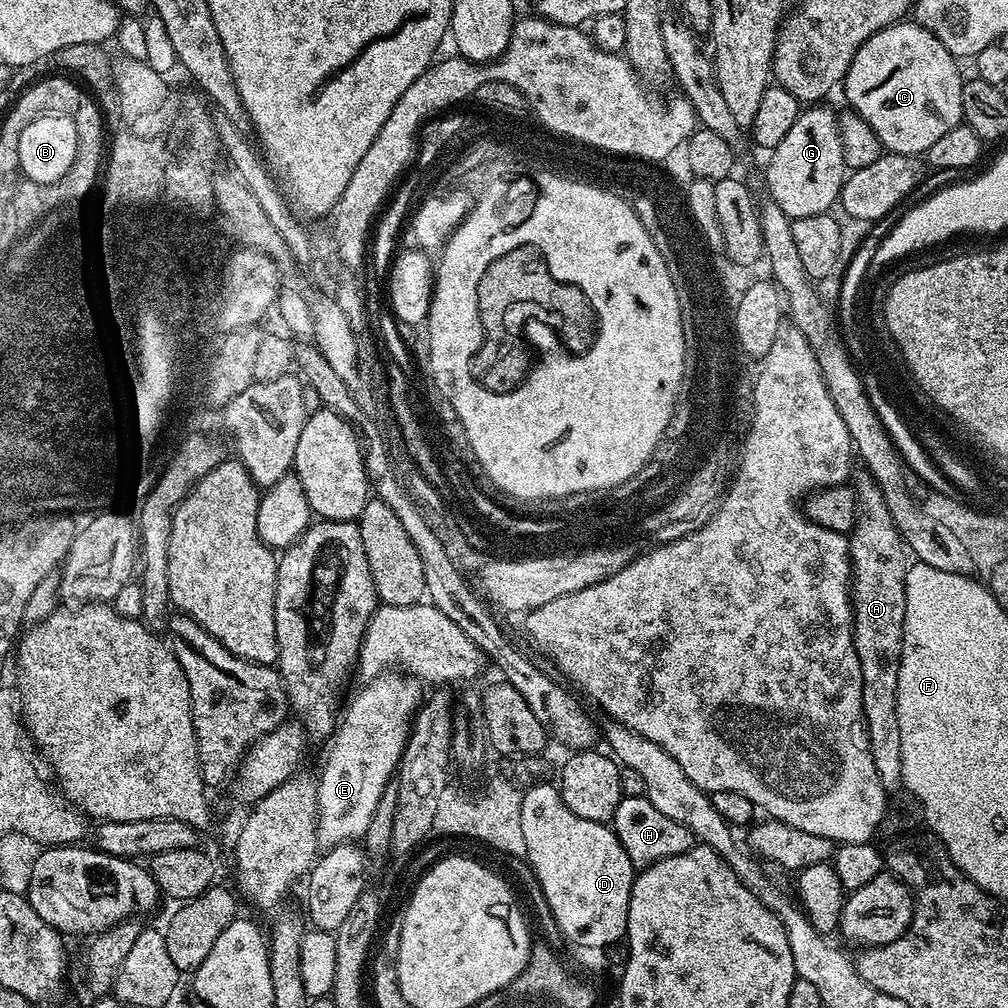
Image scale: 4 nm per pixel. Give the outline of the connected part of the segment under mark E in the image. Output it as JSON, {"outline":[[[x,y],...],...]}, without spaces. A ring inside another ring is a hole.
{"outline":[[[389,670],[384,675],[376,676],[372,680],[367,681],[363,685],[365,687],[353,698],[348,704],[348,709],[343,709],[342,719],[337,723],[334,735],[331,737],[330,743],[327,745],[328,757],[324,760],[324,769],[318,772],[316,781],[316,839],[321,845],[331,846],[333,844],[347,844],[349,842],[359,841],[366,834],[366,830],[370,826],[370,818],[374,818],[374,810],[378,806],[378,798],[382,798],[382,790],[397,775],[397,768],[400,765],[400,759],[403,756],[403,750],[407,746],[410,725],[413,722],[413,716],[417,713],[417,709],[422,704],[422,695],[420,689],[422,684],[413,676],[401,674],[396,670]]]}

